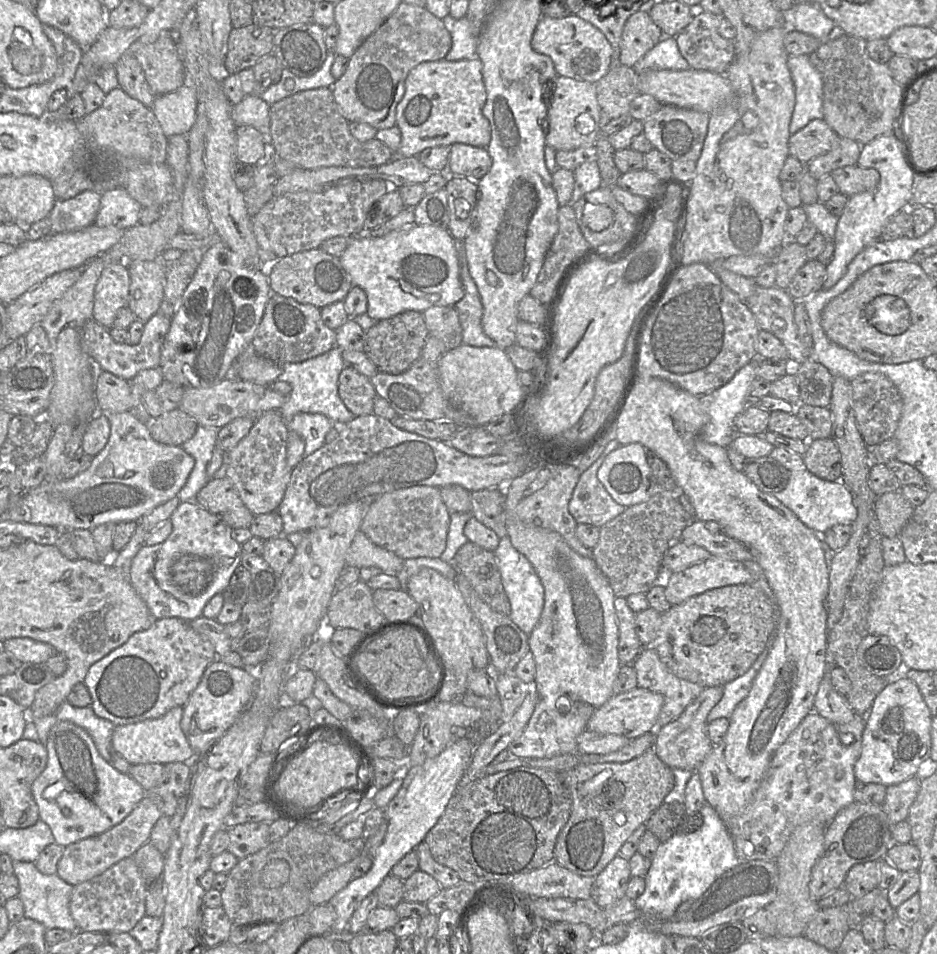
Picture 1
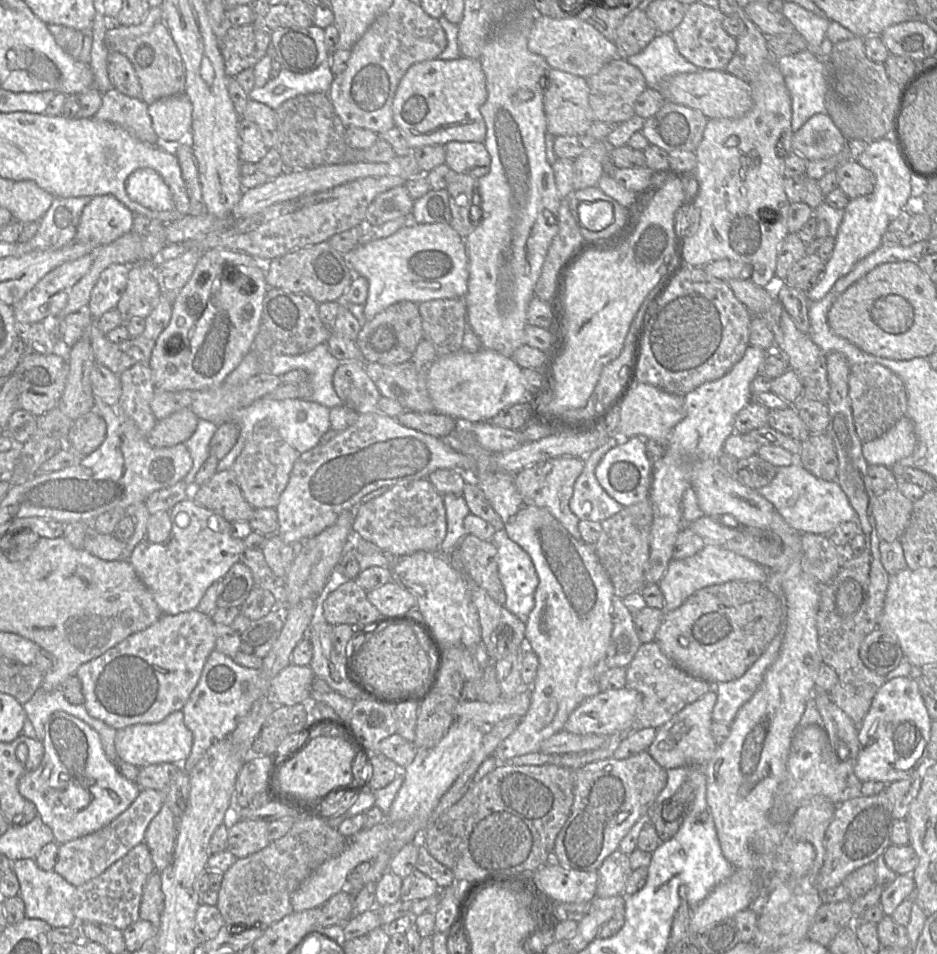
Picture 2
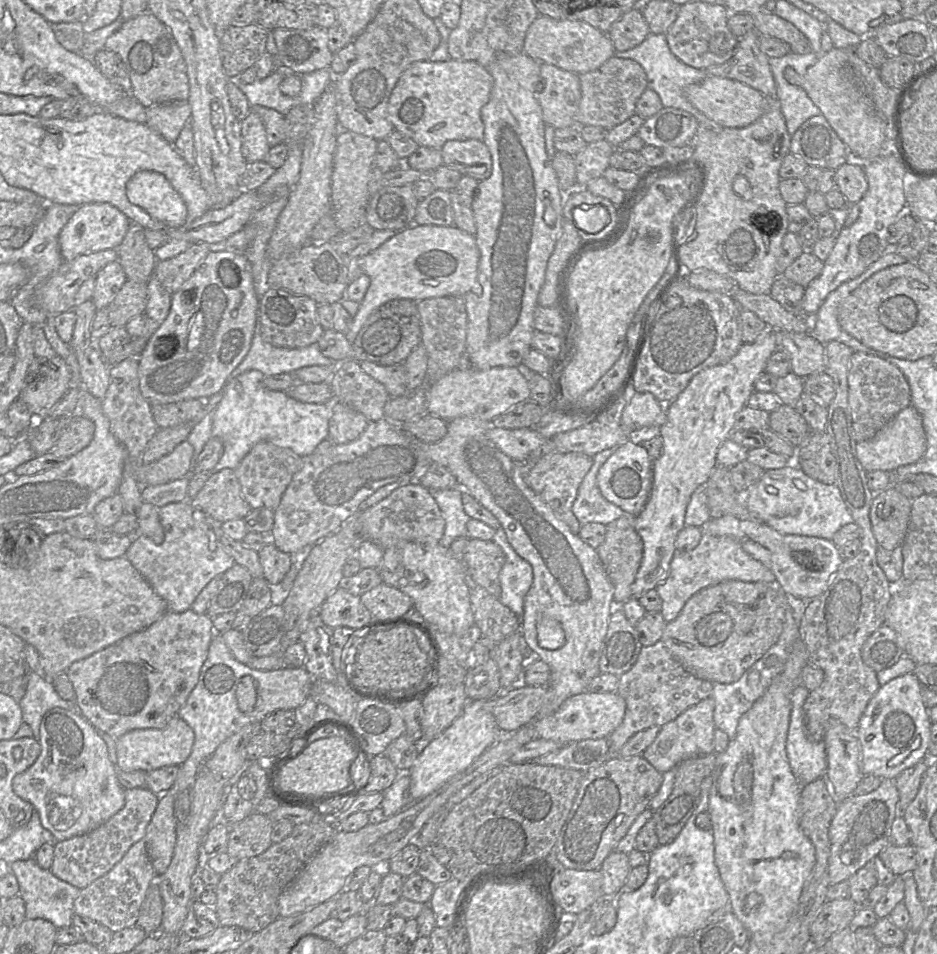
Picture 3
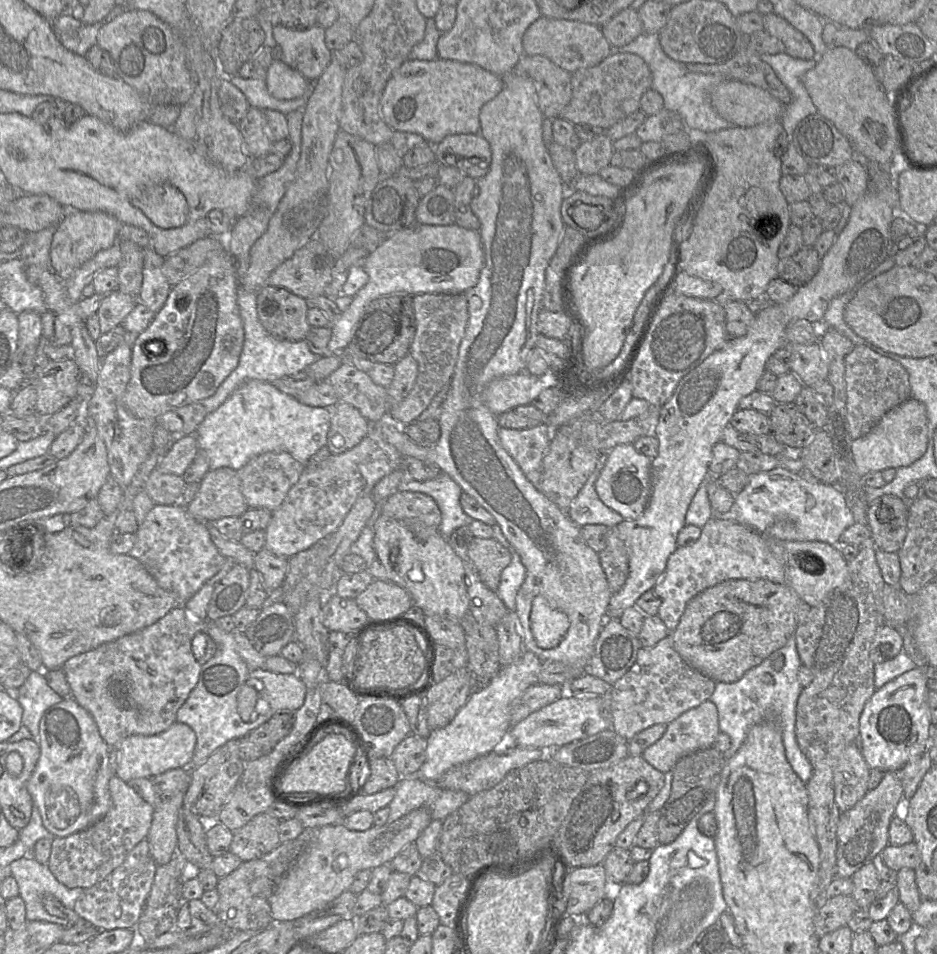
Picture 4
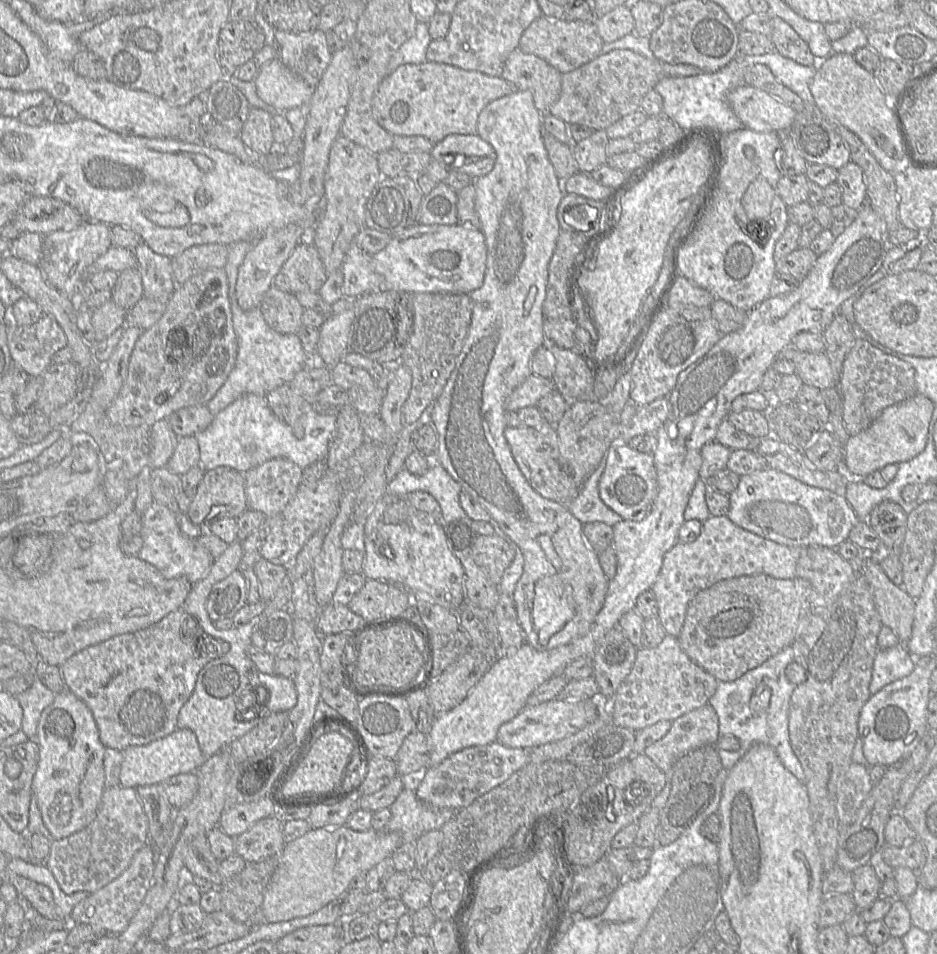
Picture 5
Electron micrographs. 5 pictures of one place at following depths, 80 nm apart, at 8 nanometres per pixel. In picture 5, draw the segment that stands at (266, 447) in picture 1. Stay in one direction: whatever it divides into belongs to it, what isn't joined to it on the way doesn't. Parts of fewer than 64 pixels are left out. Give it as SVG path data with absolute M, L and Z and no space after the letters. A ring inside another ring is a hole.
M273 458L243 474L249 509L271 518L280 513L295 496L303 469L291 460Z

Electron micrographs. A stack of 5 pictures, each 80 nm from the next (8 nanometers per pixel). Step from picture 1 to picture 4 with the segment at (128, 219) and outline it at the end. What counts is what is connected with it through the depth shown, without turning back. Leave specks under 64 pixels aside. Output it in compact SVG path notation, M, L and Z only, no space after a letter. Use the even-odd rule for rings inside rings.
M66 210L52 236L49 267L61 281L66 281L84 262L99 251L108 249L117 243L121 225L115 217L105 212Z

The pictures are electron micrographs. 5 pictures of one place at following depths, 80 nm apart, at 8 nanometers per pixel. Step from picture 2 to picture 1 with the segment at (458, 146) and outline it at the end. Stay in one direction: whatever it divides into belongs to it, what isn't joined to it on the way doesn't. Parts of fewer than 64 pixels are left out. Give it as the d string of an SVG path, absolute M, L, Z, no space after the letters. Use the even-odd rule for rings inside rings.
M455 143L450 146L447 172L450 176L465 176L480 180L492 166L487 148Z

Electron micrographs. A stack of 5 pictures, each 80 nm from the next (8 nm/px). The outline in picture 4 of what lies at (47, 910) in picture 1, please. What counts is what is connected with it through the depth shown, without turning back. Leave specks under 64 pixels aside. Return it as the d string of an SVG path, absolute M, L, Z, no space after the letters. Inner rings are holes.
M31 855L11 862L7 868L7 871L8 875L12 876L18 884L19 896L25 903L27 921L44 921L57 924L64 928L71 926L71 924L68 922L68 918L61 919L50 915L43 906L43 899L46 895L52 895L58 901L60 901L66 909L73 909L76 900L84 892L83 888L66 887L54 877L47 864L39 863Z

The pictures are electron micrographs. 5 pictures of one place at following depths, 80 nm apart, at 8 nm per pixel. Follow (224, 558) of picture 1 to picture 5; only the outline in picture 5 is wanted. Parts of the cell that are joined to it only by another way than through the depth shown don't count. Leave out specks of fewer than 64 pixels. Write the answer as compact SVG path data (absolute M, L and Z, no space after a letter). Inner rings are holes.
M154 500L142 514L142 529L139 534L143 546L136 556L157 568L165 578L185 577L195 584L206 576L215 561L206 548L181 531L173 506Z

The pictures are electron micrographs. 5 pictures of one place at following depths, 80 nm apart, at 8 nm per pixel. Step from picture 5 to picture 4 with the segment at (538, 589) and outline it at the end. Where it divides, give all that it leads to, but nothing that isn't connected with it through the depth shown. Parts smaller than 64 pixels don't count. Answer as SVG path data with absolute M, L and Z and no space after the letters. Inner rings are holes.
M541 595L534 598L531 610L531 630L539 647L550 649L559 645L569 626L569 618L564 612L551 608Z

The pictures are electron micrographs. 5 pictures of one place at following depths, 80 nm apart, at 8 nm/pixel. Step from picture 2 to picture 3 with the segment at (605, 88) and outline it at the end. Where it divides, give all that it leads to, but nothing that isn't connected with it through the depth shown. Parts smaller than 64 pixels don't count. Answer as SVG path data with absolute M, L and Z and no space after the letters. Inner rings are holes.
M613 56L594 71L579 74L581 101L575 115L579 126L602 126L608 130L636 113L636 103L648 87L643 67L632 59Z

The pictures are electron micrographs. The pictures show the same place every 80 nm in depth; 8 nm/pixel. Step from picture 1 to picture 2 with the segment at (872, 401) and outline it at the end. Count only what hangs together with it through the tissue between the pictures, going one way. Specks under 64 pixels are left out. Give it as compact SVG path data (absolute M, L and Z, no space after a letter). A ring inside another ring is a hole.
M857 364L850 367L849 399L856 433L867 443L886 433L907 413L907 390L901 378L880 364Z

